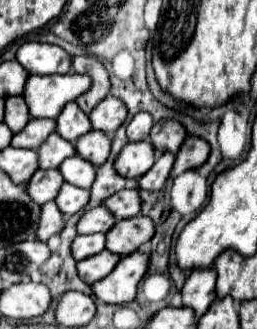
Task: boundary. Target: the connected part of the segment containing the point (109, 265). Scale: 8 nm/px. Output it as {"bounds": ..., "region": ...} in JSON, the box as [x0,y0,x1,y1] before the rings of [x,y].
{"bounds":[77,249,121,285],"region":[[[105,249],[105,251],[101,251],[101,253],[85,259],[85,261],[79,261],[77,269],[79,269],[81,279],[85,279],[85,283],[91,285],[95,281],[105,279],[115,269],[119,259],[121,259],[121,255],[113,255],[111,251]]]}

